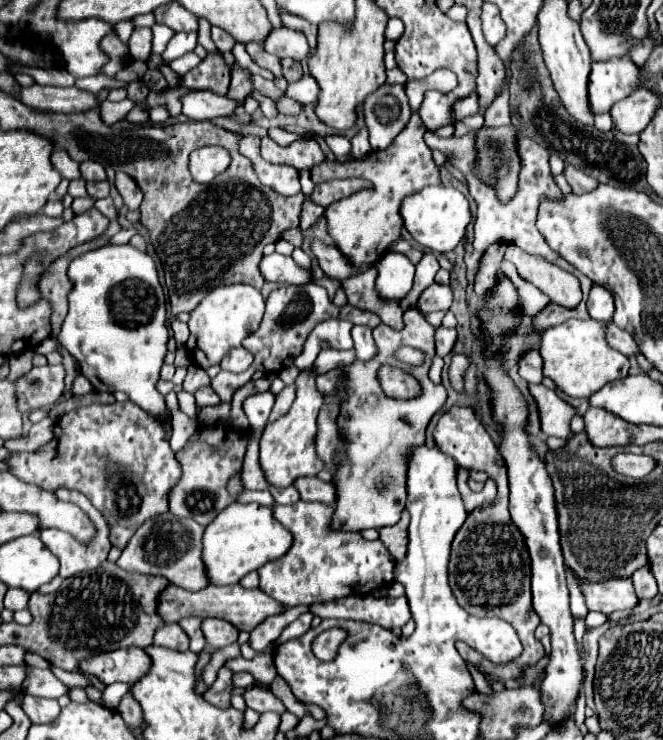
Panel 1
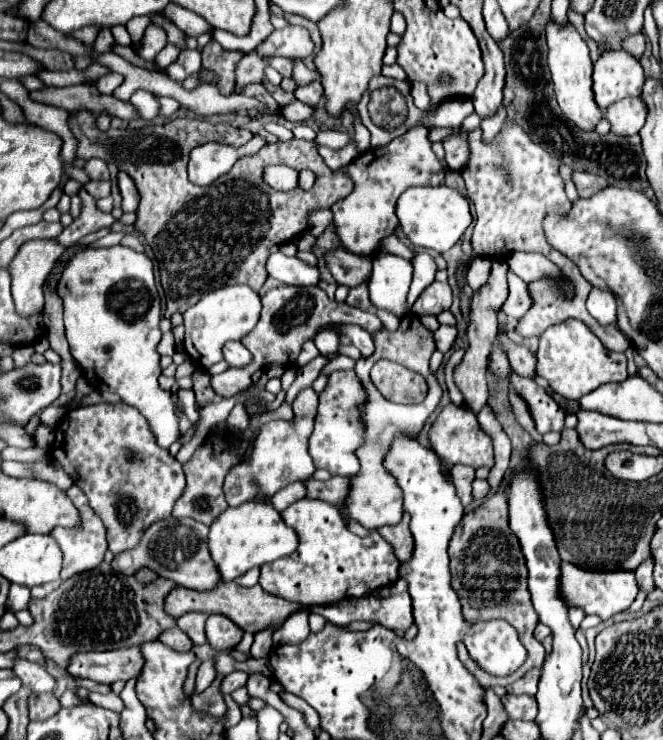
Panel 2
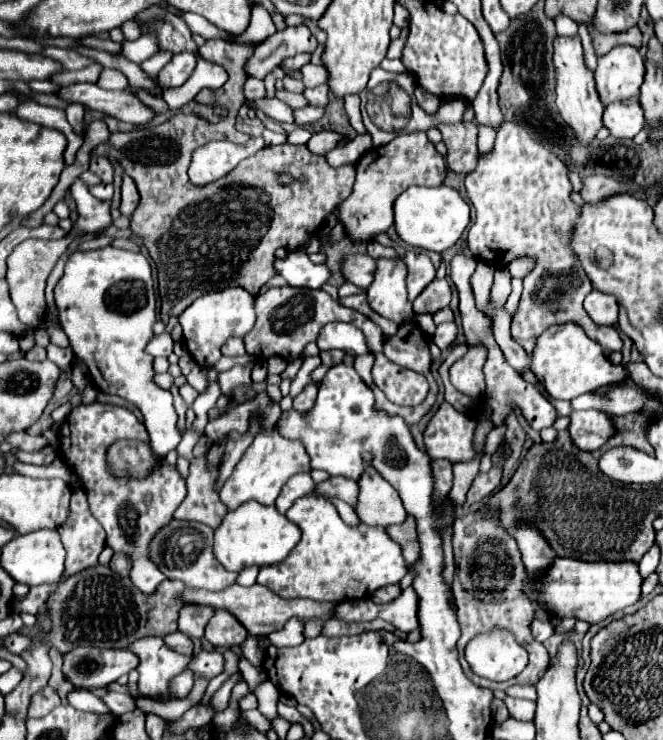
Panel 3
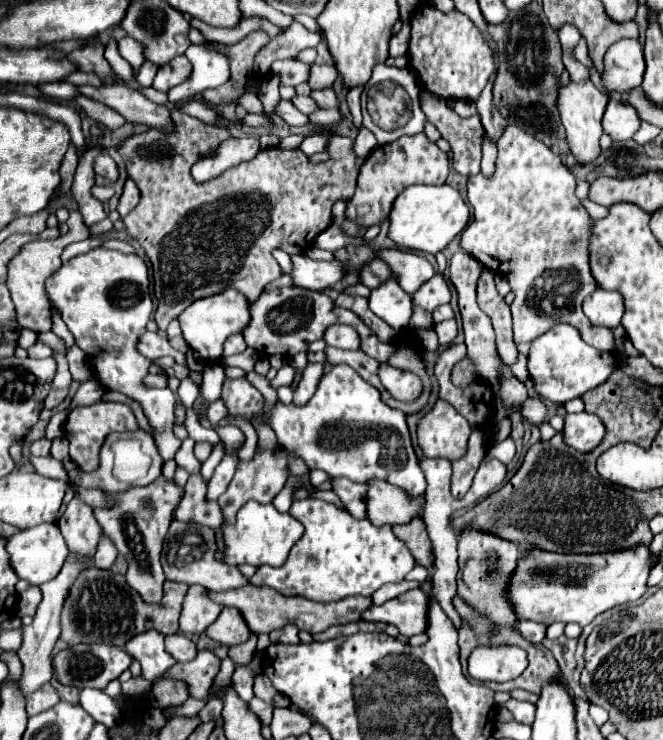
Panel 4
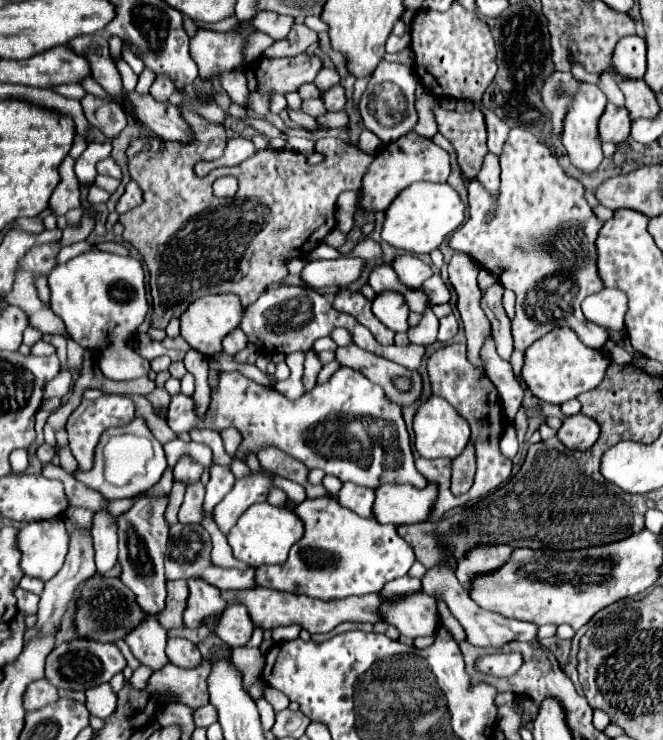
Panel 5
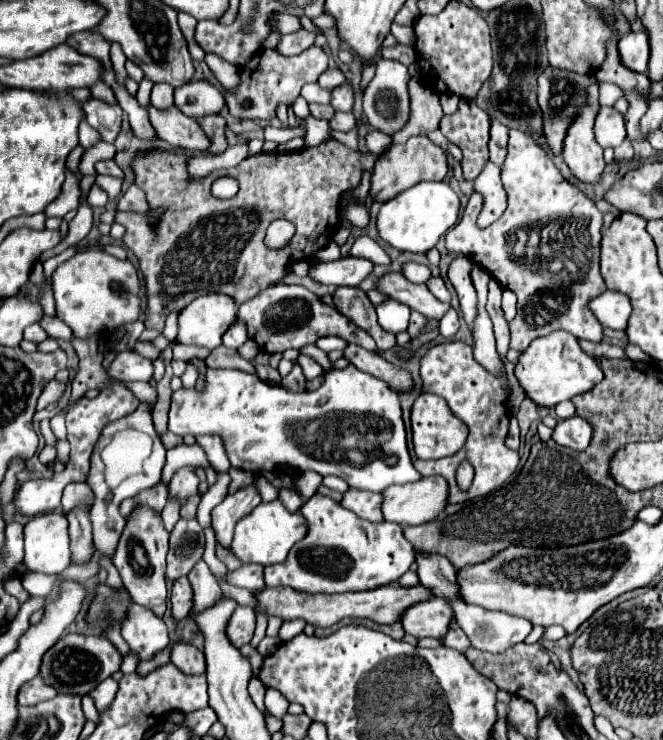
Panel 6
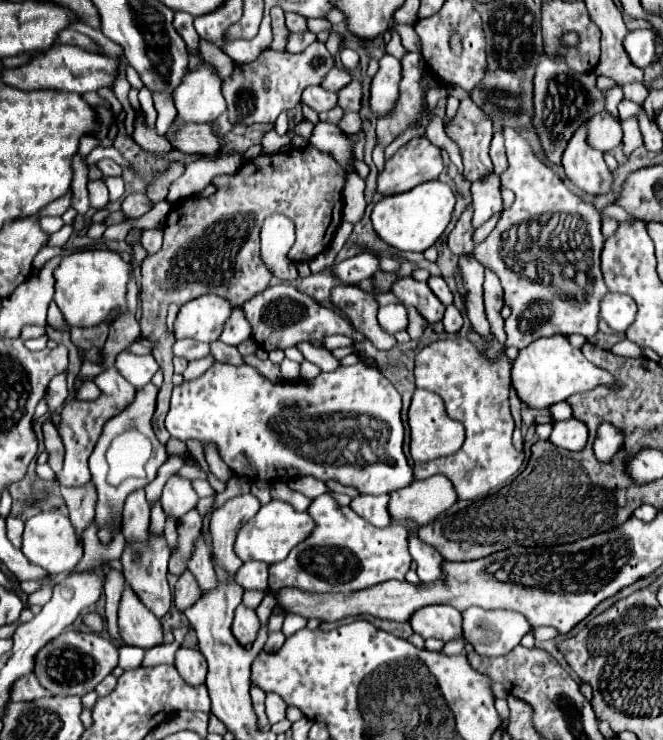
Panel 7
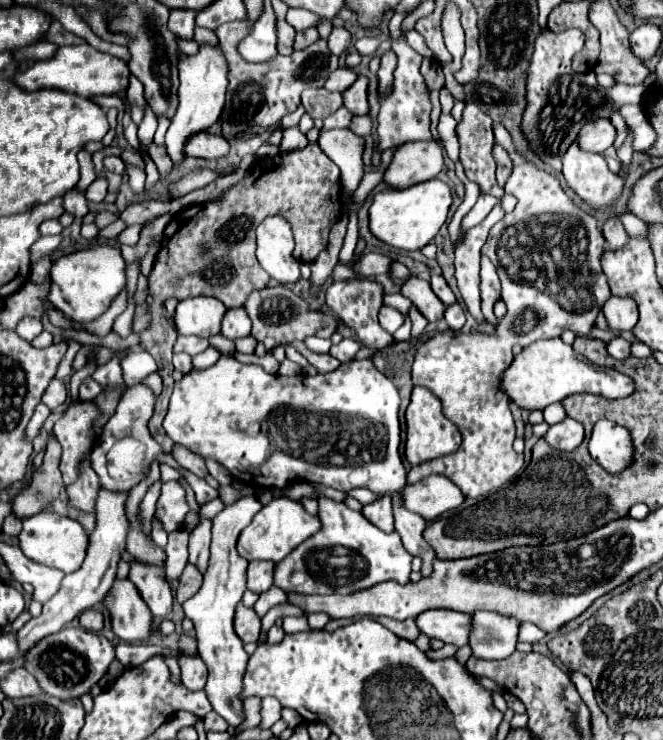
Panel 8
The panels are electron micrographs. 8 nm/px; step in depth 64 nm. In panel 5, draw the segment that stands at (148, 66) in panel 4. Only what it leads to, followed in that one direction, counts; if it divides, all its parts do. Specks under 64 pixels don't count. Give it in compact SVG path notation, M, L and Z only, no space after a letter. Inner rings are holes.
M144 68L144 72L142 72L142 74L140 74L140 78L138 78L138 86L136 86L136 92L148 94L148 90L150 90L150 86L152 86L154 78L156 78L156 76L152 74L152 70Z

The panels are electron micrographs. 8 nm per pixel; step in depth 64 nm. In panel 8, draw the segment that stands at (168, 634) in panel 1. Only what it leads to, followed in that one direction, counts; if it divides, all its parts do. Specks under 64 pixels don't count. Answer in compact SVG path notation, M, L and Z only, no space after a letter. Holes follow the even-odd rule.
M180 656L180 670L182 670L182 684L188 690L204 690L208 672L200 656Z

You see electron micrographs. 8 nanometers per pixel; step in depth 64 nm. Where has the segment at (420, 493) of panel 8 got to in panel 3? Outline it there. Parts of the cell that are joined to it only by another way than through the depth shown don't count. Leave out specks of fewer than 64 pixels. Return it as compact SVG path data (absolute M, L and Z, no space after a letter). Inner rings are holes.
M364 472L362 478L358 480L360 484L360 504L356 508L356 514L362 522L366 524L372 524L372 526L390 526L390 524L402 524L408 516L402 500L400 500L400 494L396 488L392 488L380 474L372 472Z

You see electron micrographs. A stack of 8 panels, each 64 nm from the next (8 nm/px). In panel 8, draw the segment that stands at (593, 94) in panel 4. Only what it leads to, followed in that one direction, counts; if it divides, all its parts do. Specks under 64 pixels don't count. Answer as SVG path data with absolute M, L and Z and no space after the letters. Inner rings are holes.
M576 144L568 148L562 158L562 174L568 186L592 208L608 210L622 196L624 178L610 172L600 154L584 152Z

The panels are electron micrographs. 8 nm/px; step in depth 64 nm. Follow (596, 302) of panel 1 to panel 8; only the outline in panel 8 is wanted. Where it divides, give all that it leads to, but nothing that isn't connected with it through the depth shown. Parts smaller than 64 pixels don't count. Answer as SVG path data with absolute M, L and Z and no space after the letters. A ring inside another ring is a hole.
M610 296L602 306L602 312L608 320L608 326L618 332L632 330L638 320L638 306L634 300L628 300L628 298Z

